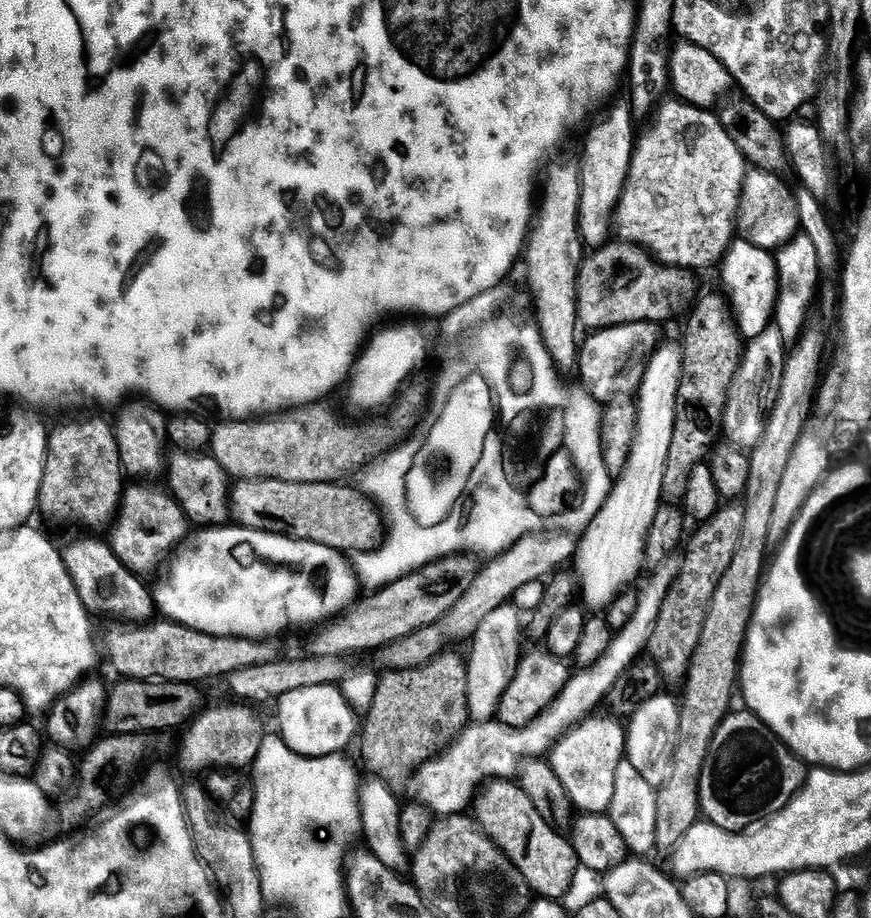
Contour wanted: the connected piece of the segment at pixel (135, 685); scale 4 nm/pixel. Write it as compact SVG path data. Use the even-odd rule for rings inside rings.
M161 680L119 681L106 700L102 724L109 735L145 735L187 725L203 707L197 685Z

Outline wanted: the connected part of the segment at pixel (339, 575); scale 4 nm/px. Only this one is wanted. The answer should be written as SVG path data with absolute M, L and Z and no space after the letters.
M221 526L219 528L205 528L187 537L186 543L175 553L176 561L172 564L172 573L168 576L168 581L154 592L156 607L162 613L165 612L169 621L177 624L184 624L188 628L193 628L199 632L205 632L211 636L242 636L245 640L267 641L267 636L276 636L279 632L287 630L291 624L318 624L323 625L341 614L347 613L356 604L358 594L356 594L356 584L358 576L351 563L347 564L345 553L336 552L330 546L322 546L314 542L305 540L295 540L289 536L279 536L269 532L259 532L239 526Z

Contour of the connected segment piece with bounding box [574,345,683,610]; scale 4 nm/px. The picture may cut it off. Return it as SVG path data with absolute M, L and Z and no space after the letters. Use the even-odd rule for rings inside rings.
M676 345L659 347L647 361L644 377L636 396L637 419L634 446L631 447L630 458L627 459L623 473L613 483L607 501L587 525L578 542L576 550L576 568L574 567L579 589L582 591L583 603L589 609L607 609L608 603L623 591L644 568L645 539L654 515L663 501L662 477L665 474L666 457L670 452L670 441L673 438L673 424L676 421L677 390L680 386L681 362L683 351Z

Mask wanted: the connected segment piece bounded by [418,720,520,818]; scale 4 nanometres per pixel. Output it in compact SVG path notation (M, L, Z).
M496 720L476 722L465 727L448 751L426 763L420 770L419 801L442 818L463 815L471 807L479 788L486 781L515 777L520 761L518 762L504 735L504 726Z

